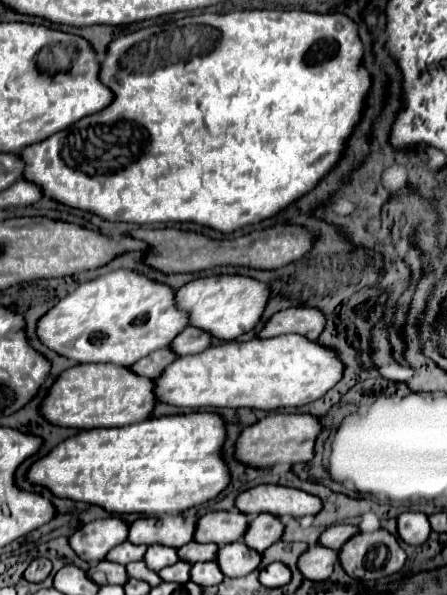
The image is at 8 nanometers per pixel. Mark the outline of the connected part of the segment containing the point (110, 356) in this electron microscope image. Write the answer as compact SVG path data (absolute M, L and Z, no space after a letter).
M122 268L108 272L92 282L80 284L72 294L68 294L64 300L60 300L38 324L38 336L40 340L56 350L58 354L78 360L78 362L112 362L112 364L122 364L122 366L132 366L140 358L148 356L150 352L158 348L170 346L170 342L184 330L188 328L188 316L176 306L176 290L170 288L164 282L152 280L146 274L132 270L132 268Z

